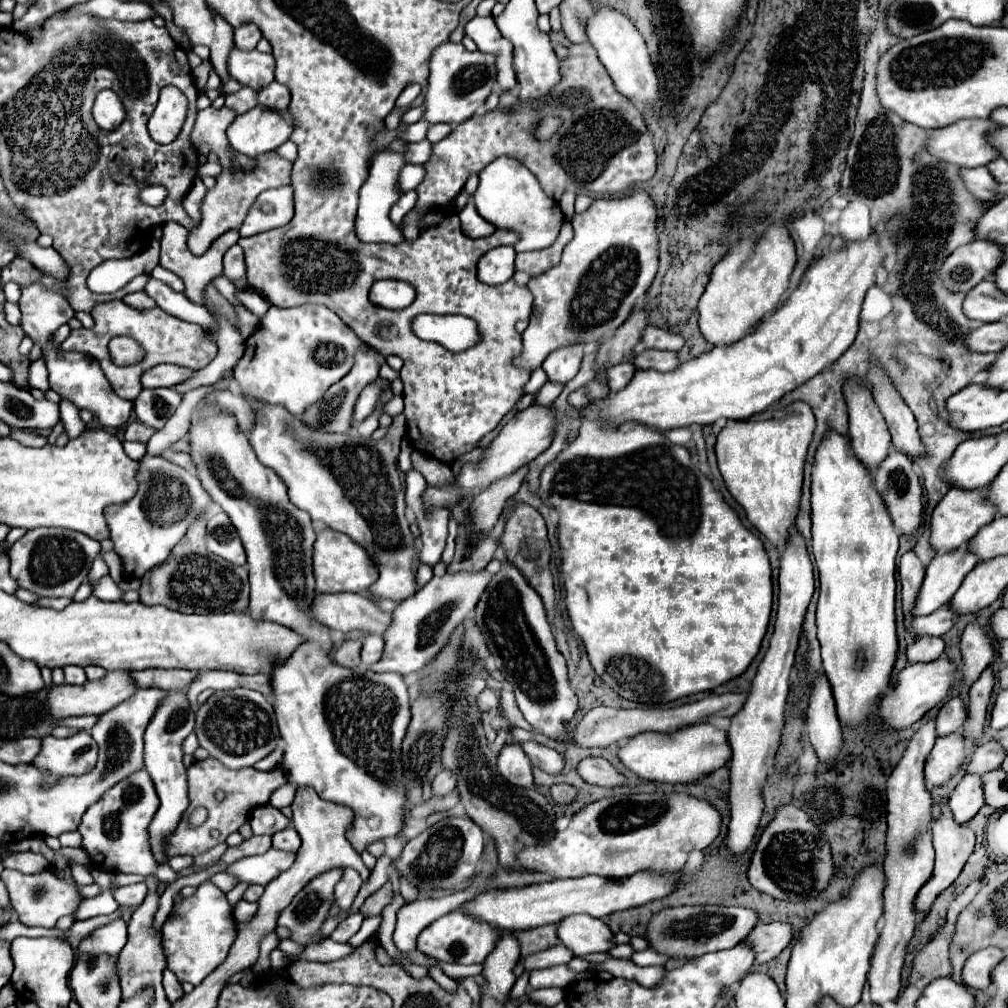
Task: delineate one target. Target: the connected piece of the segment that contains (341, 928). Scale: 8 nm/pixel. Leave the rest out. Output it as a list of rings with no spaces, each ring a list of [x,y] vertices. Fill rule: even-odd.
[[[353,913],[353,915],[349,915],[345,921],[341,921],[339,925],[337,925],[337,929],[331,933],[331,939],[333,941],[339,941],[339,943],[347,943],[357,931],[359,931],[359,927],[361,927],[361,921],[363,921],[363,913]]]

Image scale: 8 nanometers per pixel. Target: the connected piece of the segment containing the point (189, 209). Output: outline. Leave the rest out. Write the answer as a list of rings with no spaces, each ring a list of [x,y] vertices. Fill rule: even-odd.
[[[197,177],[197,179],[193,181],[193,187],[189,189],[189,193],[187,193],[185,199],[183,199],[183,209],[185,209],[185,213],[187,213],[191,219],[195,219],[195,221],[201,219],[199,207],[201,207],[201,201],[203,201],[203,195],[205,195],[205,193],[207,193],[207,189],[205,189],[203,181]]]

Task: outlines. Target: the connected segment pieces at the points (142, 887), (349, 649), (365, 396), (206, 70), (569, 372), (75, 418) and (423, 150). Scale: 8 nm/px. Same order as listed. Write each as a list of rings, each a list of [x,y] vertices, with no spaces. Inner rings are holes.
[[[141,882],[116,888],[113,892],[113,896],[119,905],[136,907],[144,901],[147,891],[145,882]]]
[[[345,641],[335,653],[333,653],[333,661],[341,667],[357,667],[361,663],[361,641]]]
[[[375,379],[373,383],[369,383],[369,385],[361,391],[361,395],[359,395],[357,403],[355,403],[355,411],[353,411],[353,419],[355,419],[357,423],[361,423],[365,417],[371,415],[371,411],[375,409],[377,399],[379,399],[379,395],[381,395],[381,391],[383,391],[385,387],[387,387],[387,381]]]
[[[203,61],[199,66],[192,69],[191,73],[193,78],[195,74],[195,84],[198,89],[205,89],[212,69],[213,66],[209,61]]]
[[[569,345],[569,347],[553,351],[543,361],[541,367],[547,373],[549,381],[565,385],[567,381],[571,381],[577,375],[579,365],[581,365],[581,357],[583,357],[583,345]]]
[[[63,399],[59,407],[61,407],[61,421],[65,423],[65,431],[67,431],[69,439],[79,437],[81,435],[81,431],[79,431],[79,409],[67,399]]]
[[[423,139],[417,143],[407,143],[403,159],[407,159],[407,163],[413,163],[413,165],[423,165],[429,159],[429,155],[431,155],[431,143]]]

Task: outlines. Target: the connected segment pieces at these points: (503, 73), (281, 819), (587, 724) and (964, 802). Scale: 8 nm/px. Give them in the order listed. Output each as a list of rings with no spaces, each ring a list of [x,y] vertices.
[[[473,17],[465,25],[465,35],[471,37],[481,51],[493,53],[497,59],[497,85],[499,91],[507,91],[517,85],[513,69],[513,47],[503,39],[501,31],[495,27],[493,17]]]
[[[257,807],[249,817],[253,835],[275,835],[277,831],[289,827],[289,819],[275,807]]]
[[[725,693],[705,697],[695,703],[687,703],[673,709],[613,709],[613,707],[595,707],[587,711],[573,731],[573,743],[579,747],[607,747],[611,743],[619,743],[631,739],[631,735],[643,731],[675,731],[685,725],[693,725],[699,721],[707,721],[711,715],[719,717],[733,717],[745,703],[745,695],[741,693]]]
[[[965,775],[961,783],[953,789],[949,801],[947,801],[953,819],[957,823],[967,823],[977,815],[977,811],[985,805],[983,799],[983,787],[981,787],[981,777],[979,775]]]

